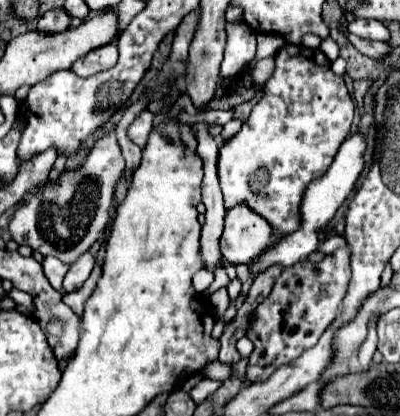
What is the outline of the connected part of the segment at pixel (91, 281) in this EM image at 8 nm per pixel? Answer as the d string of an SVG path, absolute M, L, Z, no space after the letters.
M111 217L111 221L107 223L105 239L103 239L101 249L99 249L99 253L97 253L97 265L95 265L91 277L87 279L87 283L85 283L79 291L65 293L65 295L63 295L63 303L69 305L69 307L79 315L79 317L83 315L83 305L85 305L85 301L87 301L87 299L91 297L91 293L97 289L97 281L99 281L101 275L103 275L103 257L105 257L105 247L107 247L107 239L109 239L109 233L111 233L111 225L113 225L113 217Z

